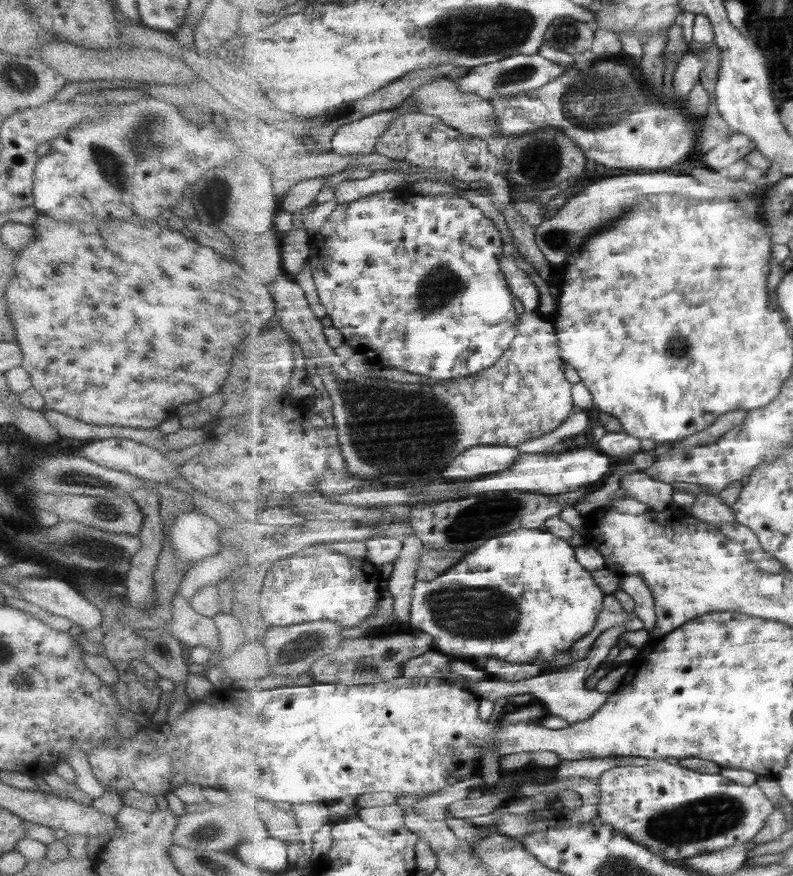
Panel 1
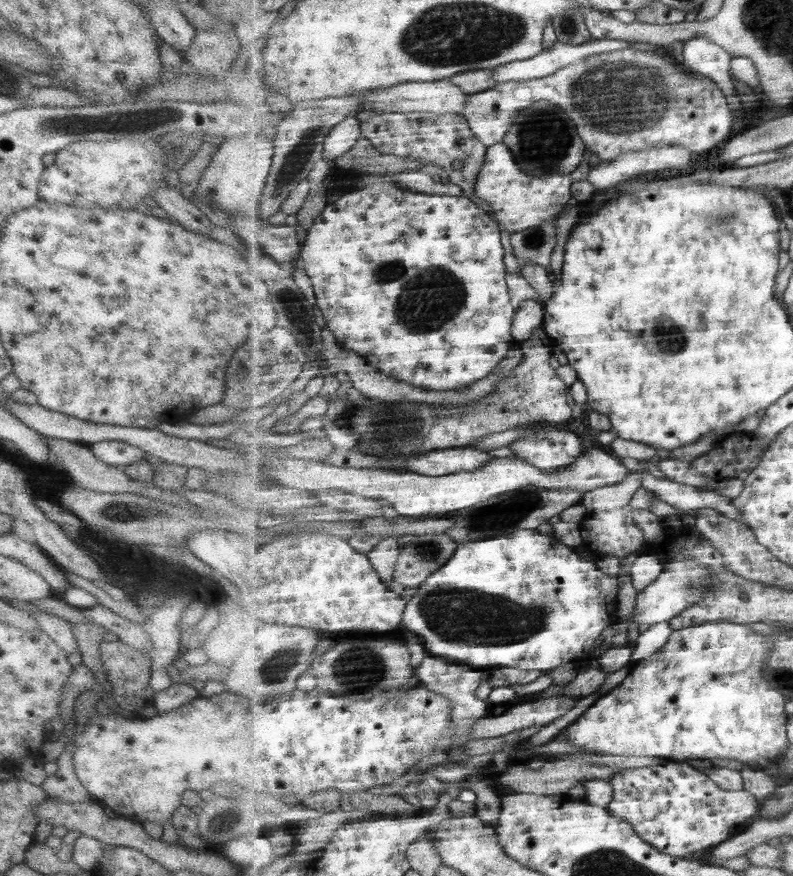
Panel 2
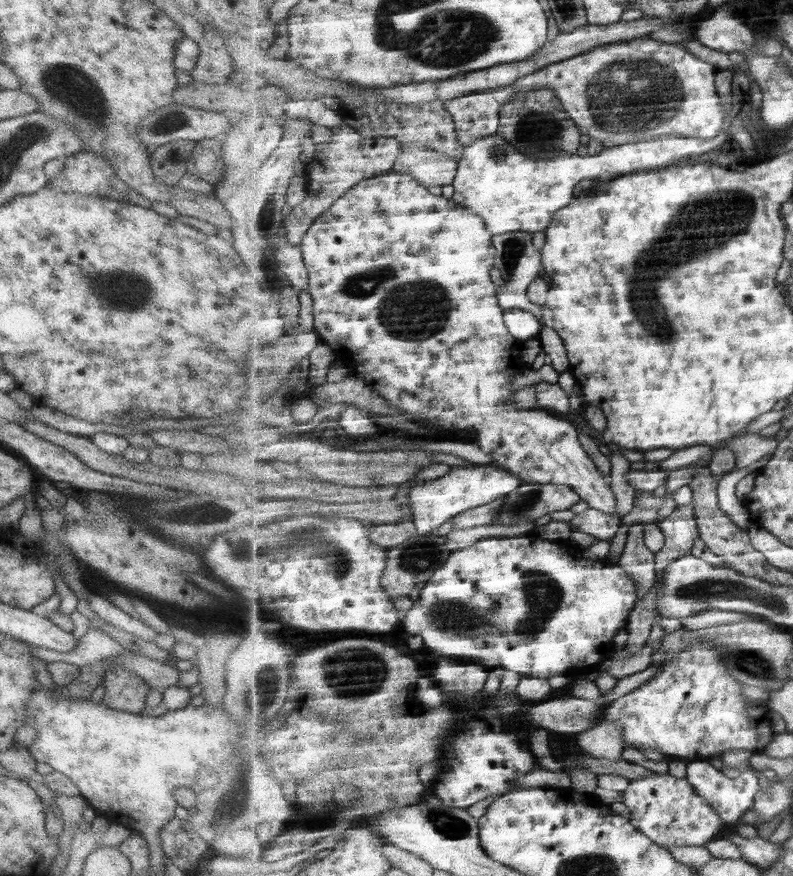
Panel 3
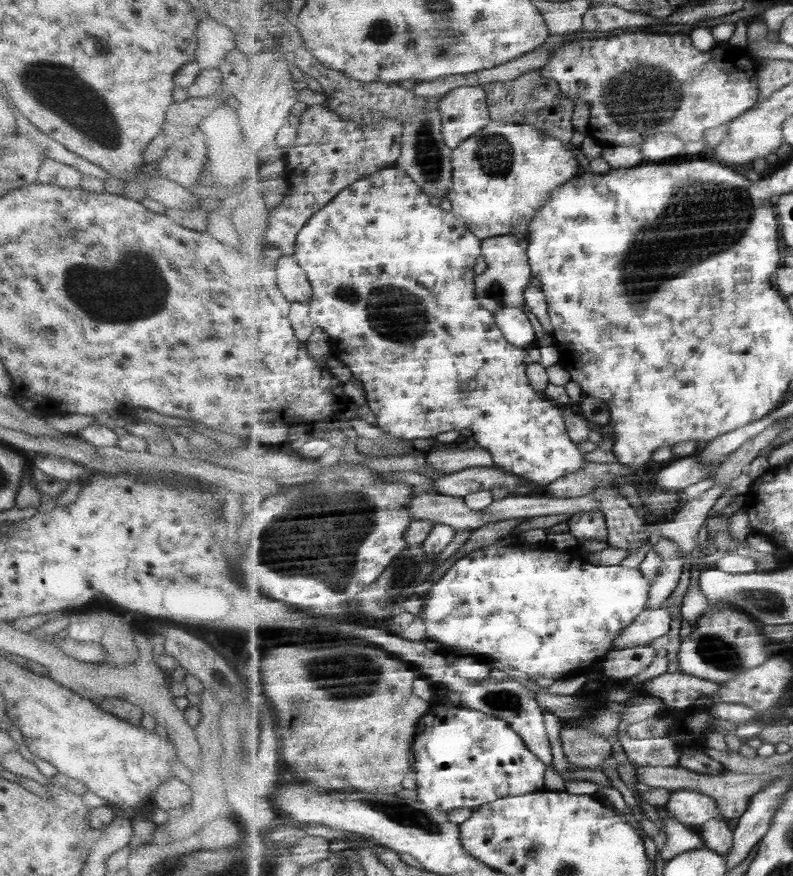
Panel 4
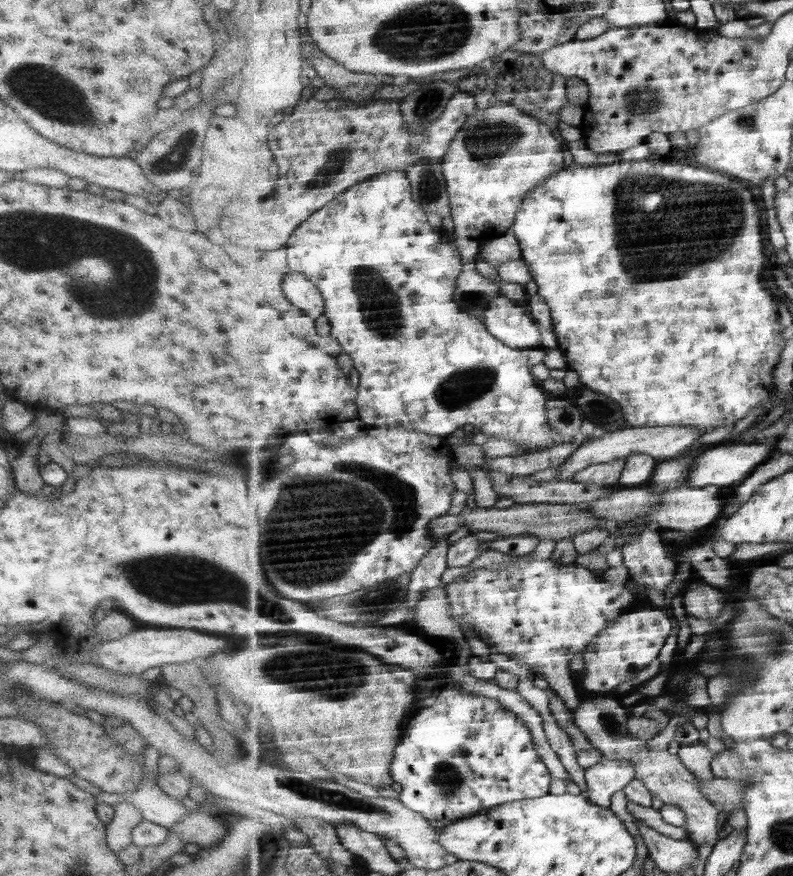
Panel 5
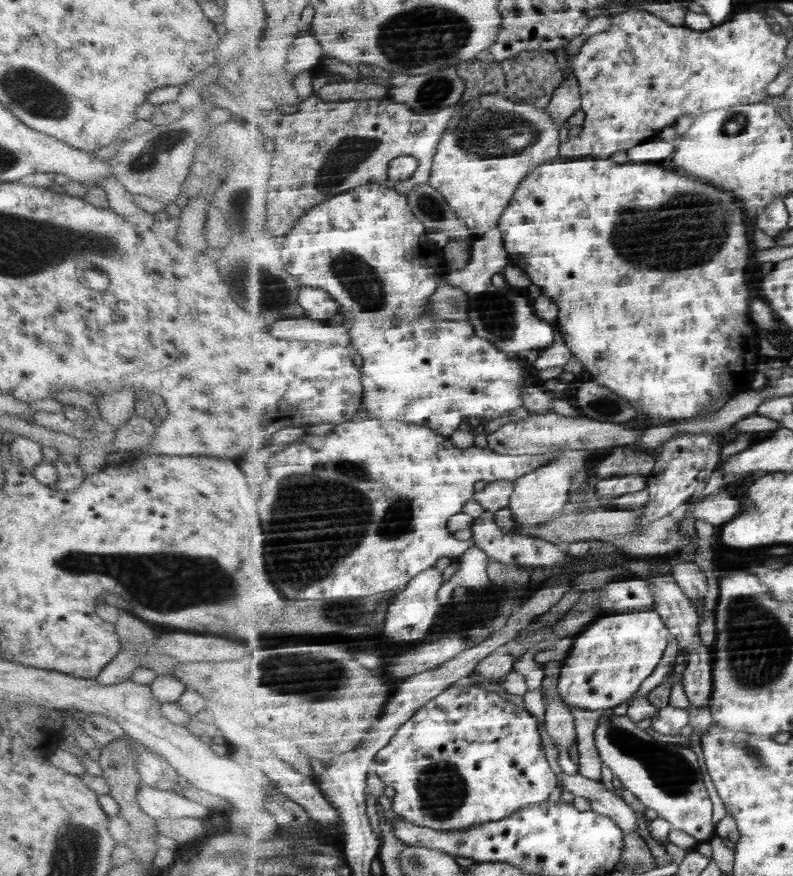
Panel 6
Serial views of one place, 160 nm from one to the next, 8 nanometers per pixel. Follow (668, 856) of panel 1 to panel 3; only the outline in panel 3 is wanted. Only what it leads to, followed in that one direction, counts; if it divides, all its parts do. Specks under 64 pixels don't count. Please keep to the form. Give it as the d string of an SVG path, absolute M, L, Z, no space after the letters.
M652 771L641 780L632 780L622 792L623 801L631 812L632 825L653 842L671 848L671 846L704 846L712 840L723 838L723 825L726 820L721 818L711 806L701 798L687 776L679 779L669 773Z

